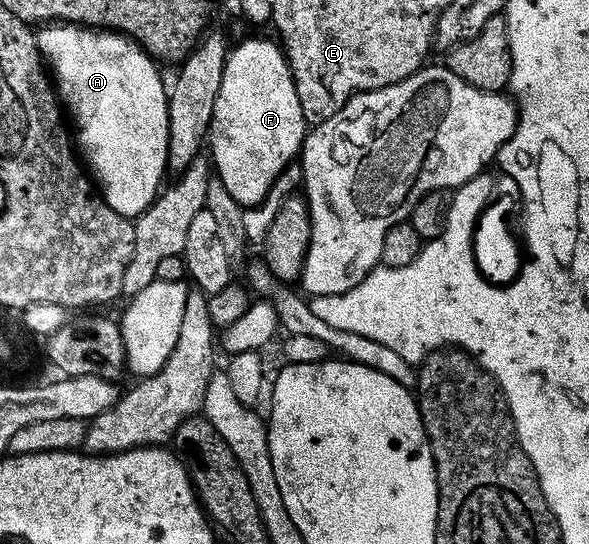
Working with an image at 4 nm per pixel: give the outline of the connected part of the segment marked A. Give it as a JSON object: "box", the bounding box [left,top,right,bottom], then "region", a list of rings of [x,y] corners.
{"box":[36,24,169,220],"region":[[[45,24],[36,31],[36,35],[37,48],[41,51],[42,59],[47,63],[48,69],[55,79],[60,101],[67,107],[68,113],[69,110],[73,113],[73,122],[77,125],[75,142],[87,166],[87,161],[89,161],[90,167],[88,166],[88,169],[99,187],[101,197],[117,214],[122,214],[122,216],[130,220],[136,219],[138,214],[143,213],[159,197],[159,191],[163,186],[161,177],[167,174],[169,165],[169,95],[167,93],[167,82],[161,79],[161,74],[157,71],[159,69],[158,63],[150,58],[148,52],[139,43],[134,42],[133,39],[125,37],[124,34],[115,34],[107,30],[91,30],[88,26],[76,24]]]}

